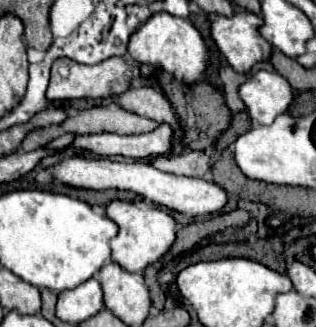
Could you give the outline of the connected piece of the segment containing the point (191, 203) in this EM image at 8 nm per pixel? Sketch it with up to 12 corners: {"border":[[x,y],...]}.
{"border":[[63,159],[53,179],[83,189],[133,191],[187,217],[217,213],[213,181],[143,161]]}

